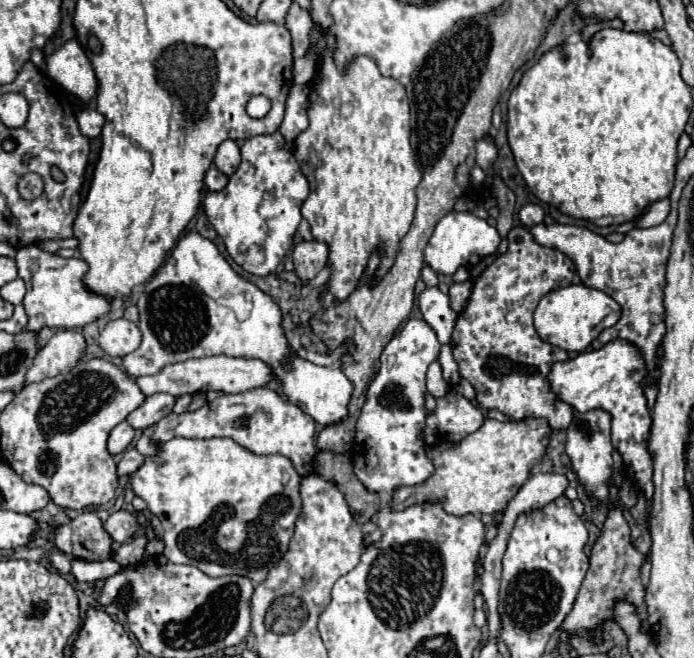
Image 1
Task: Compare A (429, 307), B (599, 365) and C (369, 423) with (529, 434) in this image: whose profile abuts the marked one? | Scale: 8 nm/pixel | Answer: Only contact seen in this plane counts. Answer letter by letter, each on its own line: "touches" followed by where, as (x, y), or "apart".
A: apart
B: apart
C: touches (426, 480)

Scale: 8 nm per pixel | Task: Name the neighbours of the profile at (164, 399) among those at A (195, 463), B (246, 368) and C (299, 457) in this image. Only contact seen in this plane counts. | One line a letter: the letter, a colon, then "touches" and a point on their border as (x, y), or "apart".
A: apart
B: touches (161, 391)
C: touches (163, 417)

